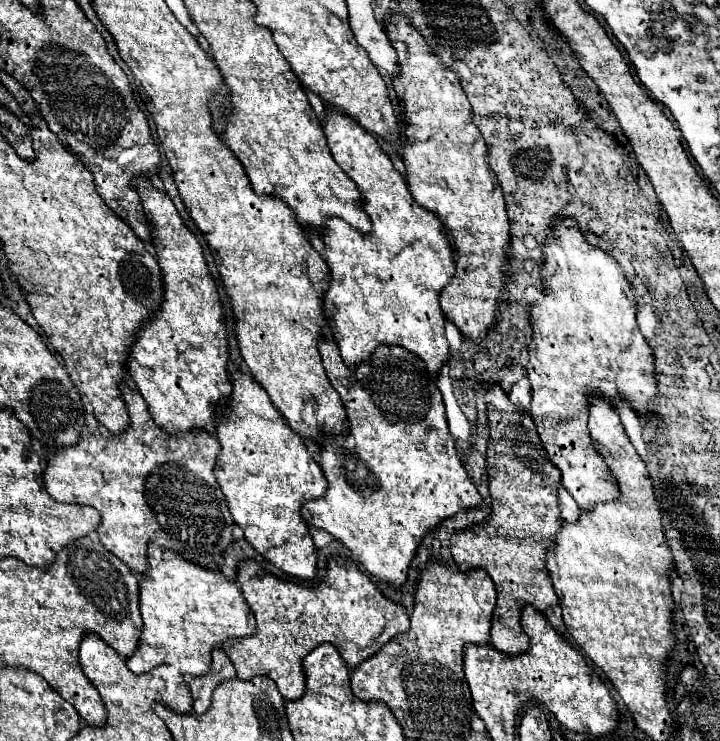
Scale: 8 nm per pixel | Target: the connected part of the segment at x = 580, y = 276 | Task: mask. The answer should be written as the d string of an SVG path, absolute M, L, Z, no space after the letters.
M566 217L566 219L556 219L550 223L550 229L552 233L544 239L544 249L542 249L542 291L544 291L544 299L540 301L534 301L528 309L528 315L530 315L530 327L532 327L532 341L528 345L528 351L530 351L530 361L526 365L526 371L528 371L528 379L530 379L530 385L532 385L532 409L530 409L530 415L534 419L534 425L536 425L536 431L542 439L542 445L544 449L548 451L552 463L560 469L562 473L562 483L564 487L568 489L568 493L576 499L576 503L580 505L580 509L588 509L588 507L594 507L596 503L606 503L606 501L612 501L616 499L616 481L612 479L612 475L608 475L608 467L604 467L604 459L600 459L600 455L596 455L594 447L592 447L592 439L588 435L588 395L590 393L600 393L600 395L606 395L608 399L612 399L614 395L622 395L622 397L628 397L626 401L640 413L646 413L646 407L648 407L648 399L654 399L656 397L656 377L652 373L652 355L650 355L650 347L646 343L646 339L642 337L638 325L636 325L636 305L634 305L634 293L630 289L630 283L626 281L626 275L624 275L624 269L612 259L612 255L608 251L602 251L598 247L592 247L588 245L588 241L584 239L578 223L572 219L572 217Z

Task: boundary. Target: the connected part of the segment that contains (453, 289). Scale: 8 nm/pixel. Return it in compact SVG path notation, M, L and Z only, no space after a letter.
M390 15L382 19L384 31L390 39L390 45L398 53L398 75L392 77L392 87L402 103L402 119L404 119L404 135L406 143L400 147L400 157L406 167L406 183L416 199L416 203L422 203L428 211L436 213L436 217L444 223L448 231L448 239L454 249L454 265L456 275L450 279L448 287L440 293L440 307L460 331L468 339L480 343L488 329L494 325L494 315L500 307L502 291L506 291L504 273L502 267L508 263L506 249L510 243L510 221L506 215L506 205L502 197L502 189L498 185L498 179L494 171L488 165L488 149L486 143L478 131L478 127L472 123L470 115L470 103L462 91L458 75L450 71L430 49L430 45L424 41L424 37L412 27L410 19L404 15Z

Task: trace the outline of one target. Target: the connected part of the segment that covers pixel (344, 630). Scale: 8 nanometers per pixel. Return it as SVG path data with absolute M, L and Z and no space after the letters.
M332 555L320 585L312 587L278 579L252 559L238 563L236 581L254 611L256 633L252 637L226 641L224 651L234 663L240 679L248 681L256 675L266 675L278 685L282 697L288 701L300 699L304 693L306 681L302 659L316 645L330 641L338 647L342 659L350 667L356 667L372 657L394 635L404 633L410 627L410 619L402 605L384 597L376 583L344 555Z

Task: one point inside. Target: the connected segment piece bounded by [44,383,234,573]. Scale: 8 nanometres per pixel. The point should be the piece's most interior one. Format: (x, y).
(148, 485)

